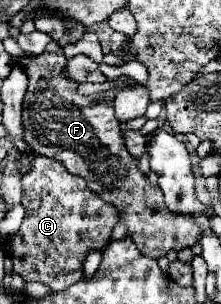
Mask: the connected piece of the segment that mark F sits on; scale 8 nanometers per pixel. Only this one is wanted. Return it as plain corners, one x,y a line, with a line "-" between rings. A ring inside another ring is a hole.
48,43
48,49
32,59
22,59
26,73
30,73
30,85
22,105
24,139
34,153
60,161
70,173
86,179
86,185
106,203
114,205
120,219
126,223
126,235
138,245
138,251
146,257
158,259
168,251
180,251
194,247
204,229
192,223
188,215
170,213
164,207
162,191
152,185
138,169
138,163
128,153
120,123
114,115
114,91
94,95
78,95
78,83
64,77
66,57
58,43

